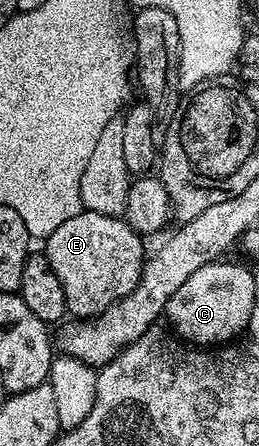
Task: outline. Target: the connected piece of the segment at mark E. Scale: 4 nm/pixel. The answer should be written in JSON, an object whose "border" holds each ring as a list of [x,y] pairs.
{"border":[[[87,210],[74,214],[74,218],[62,222],[54,234],[46,237],[48,245],[42,248],[43,255],[47,256],[54,274],[58,274],[58,282],[62,282],[66,306],[73,317],[101,316],[138,286],[146,259],[140,240],[143,240],[141,233],[135,232],[127,220]]]}

